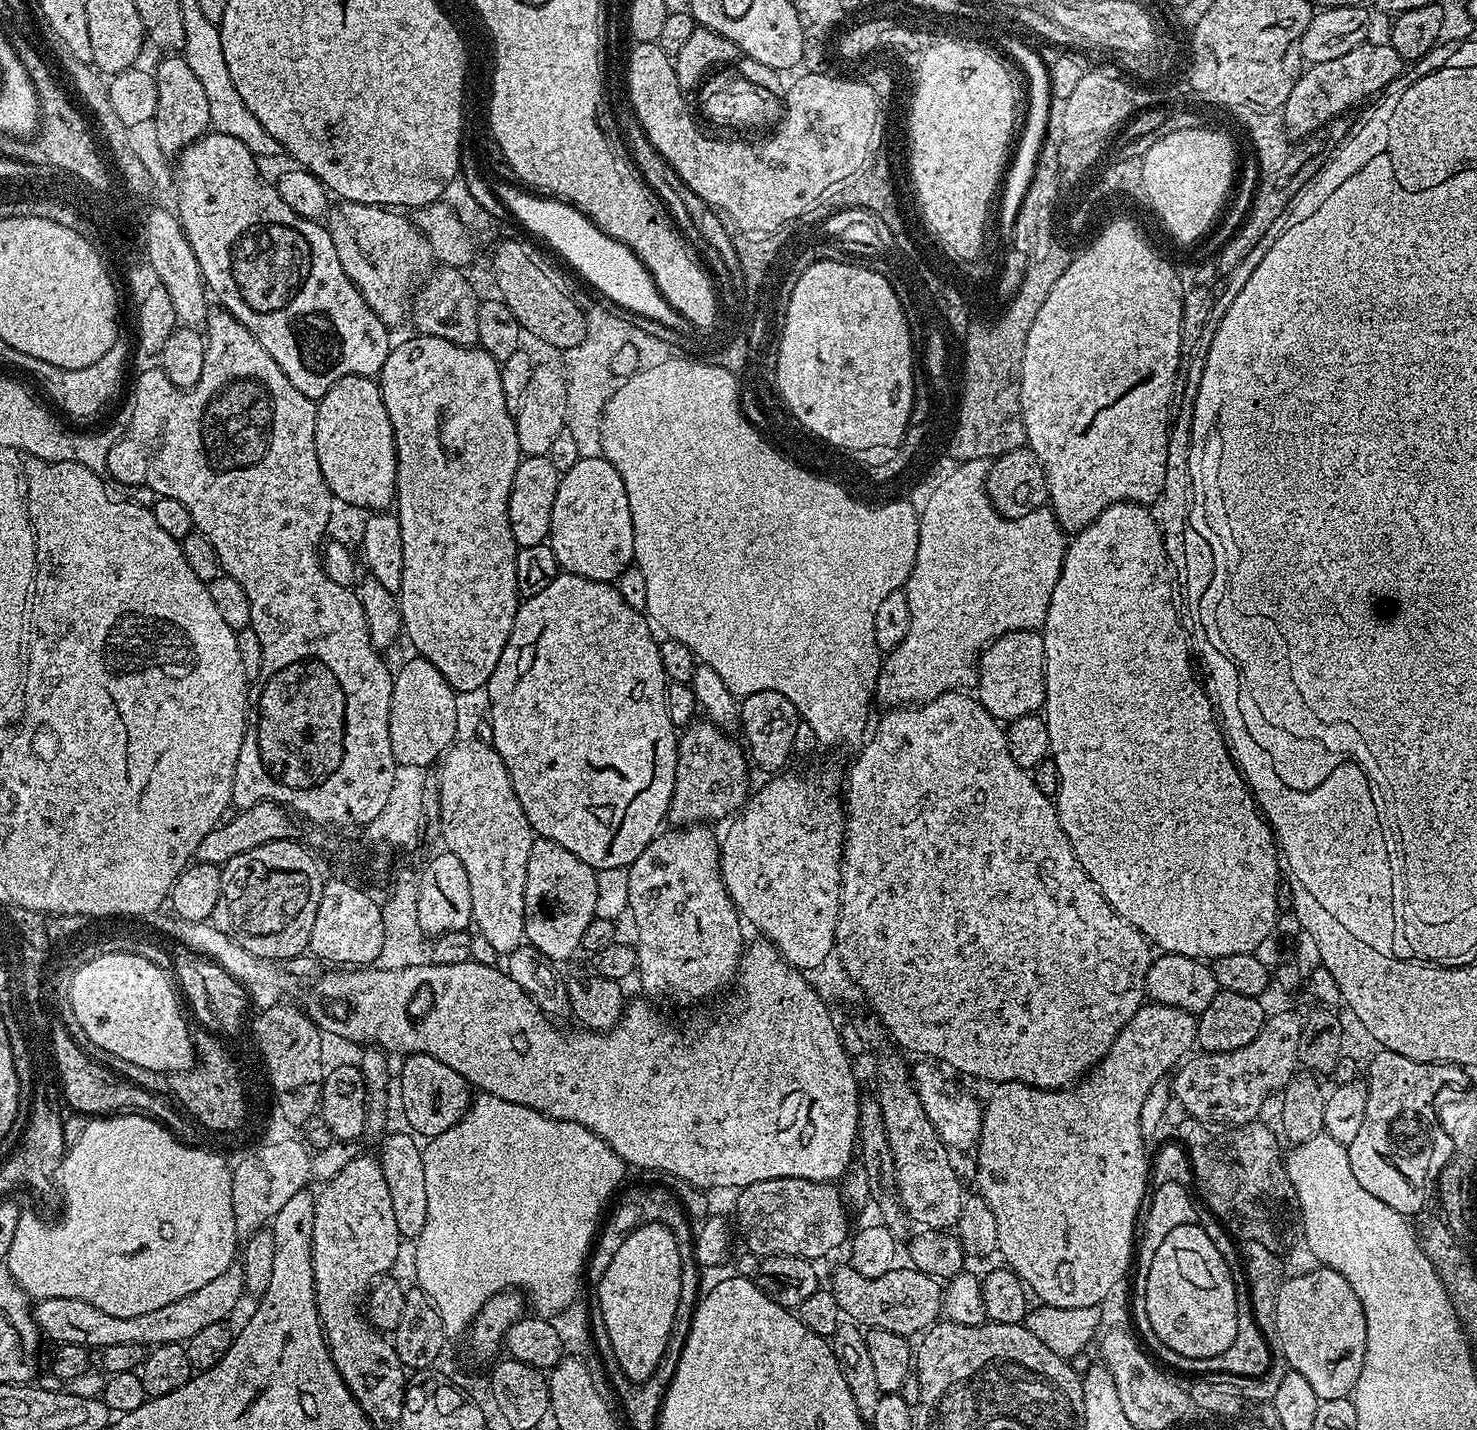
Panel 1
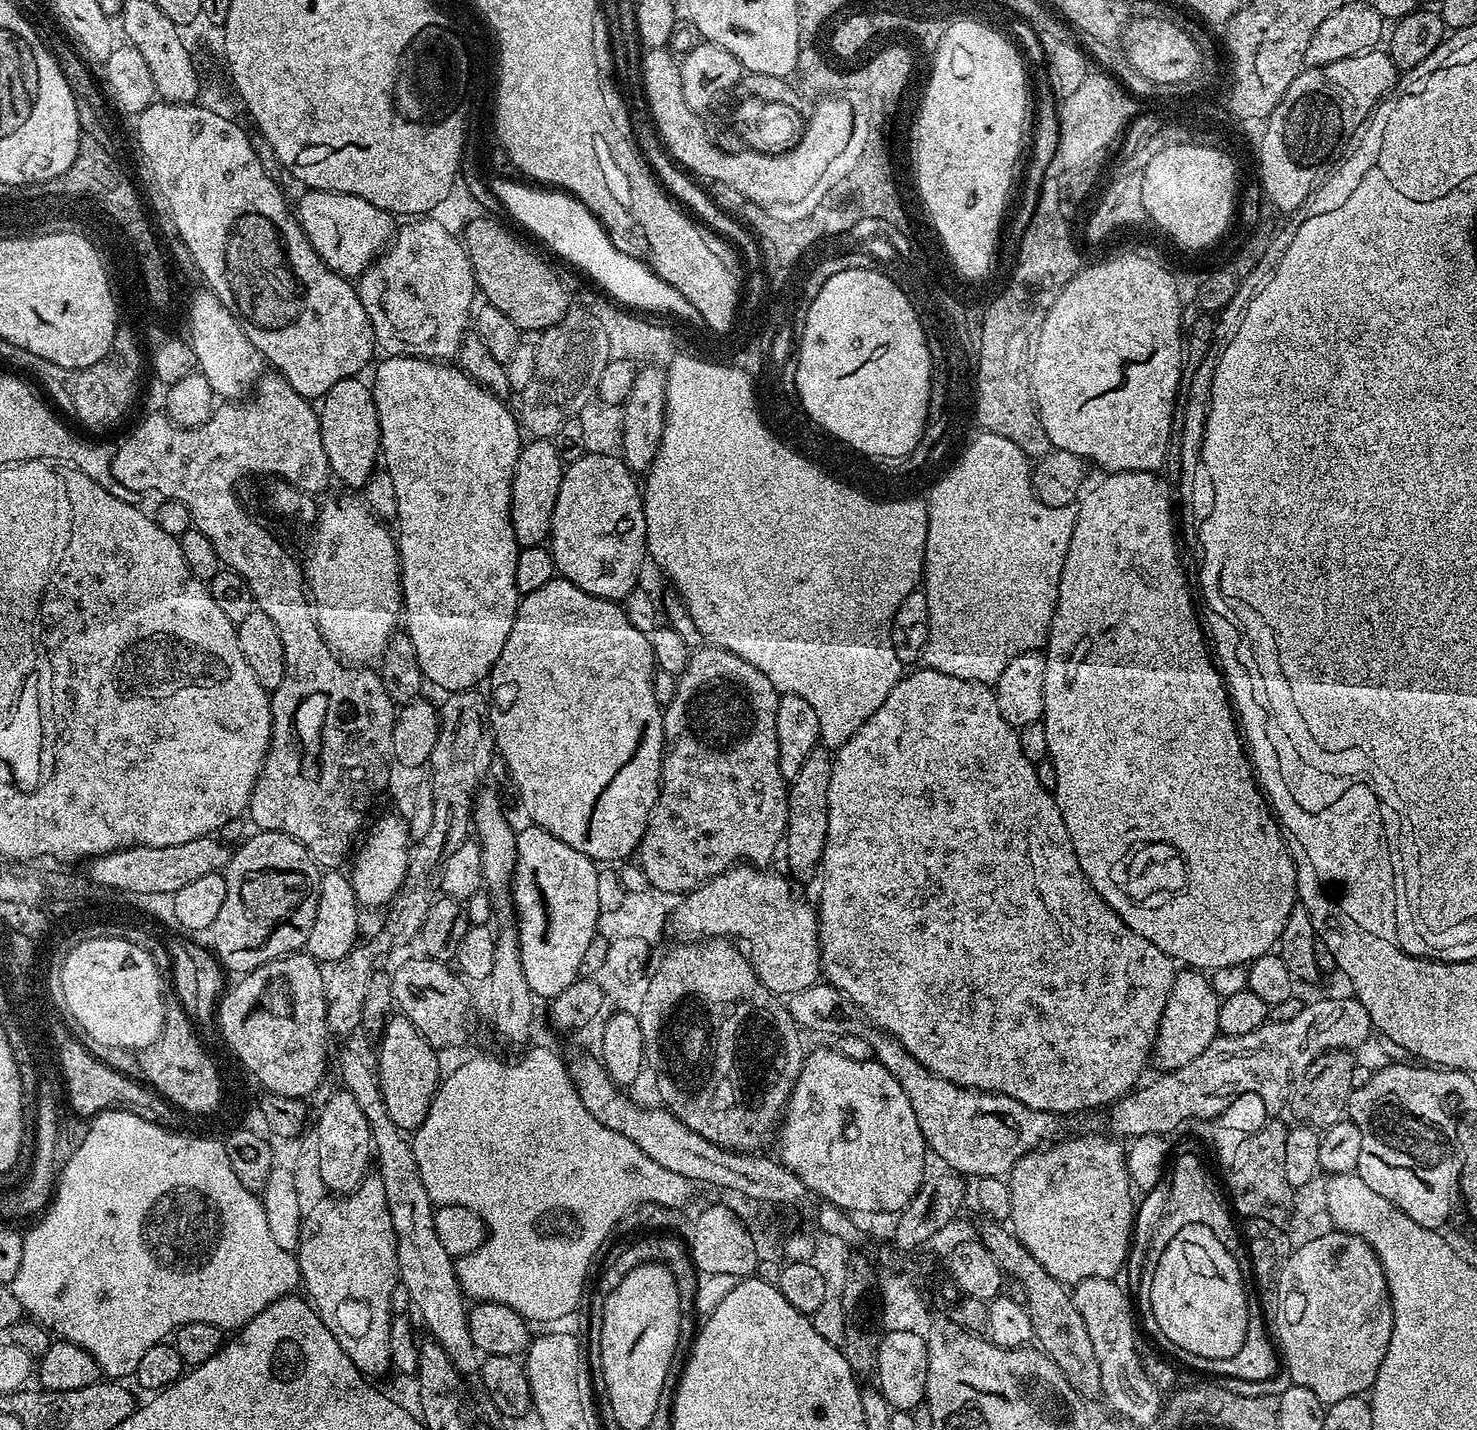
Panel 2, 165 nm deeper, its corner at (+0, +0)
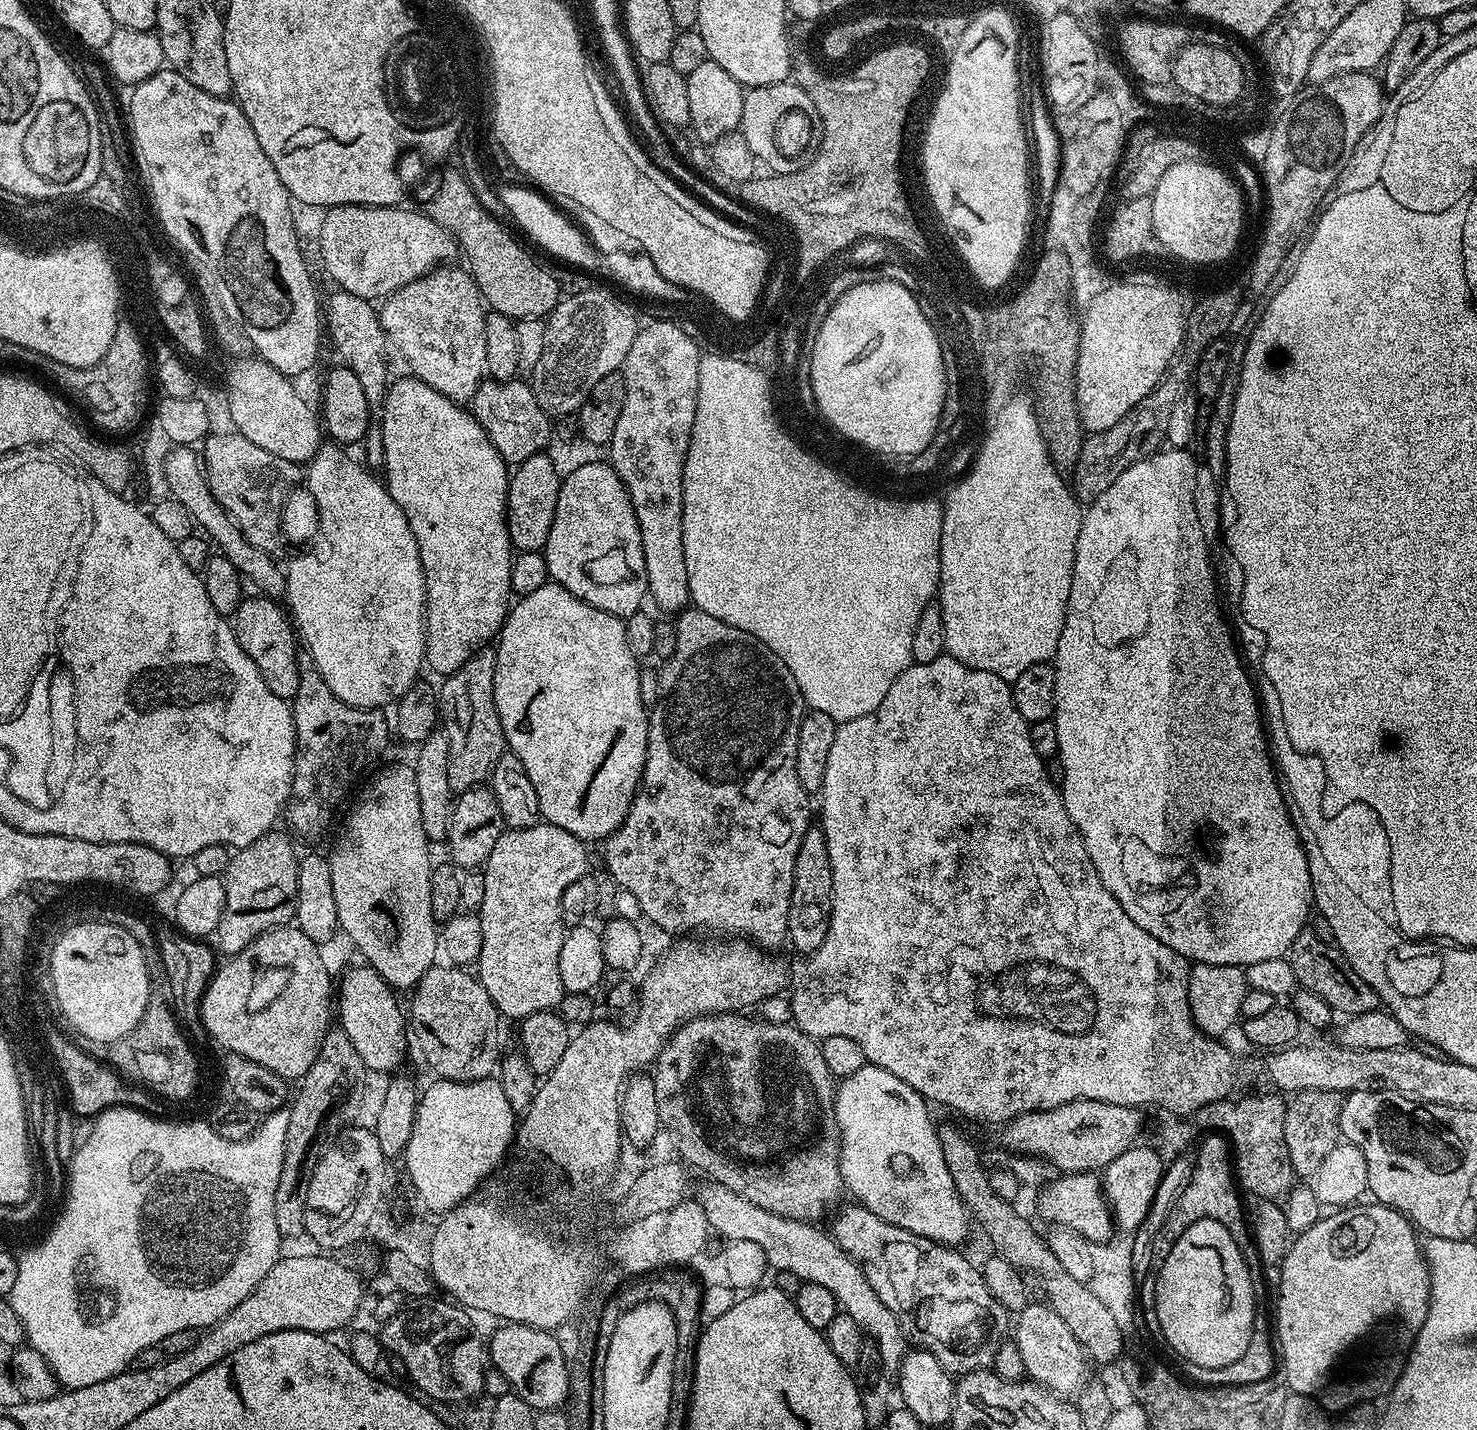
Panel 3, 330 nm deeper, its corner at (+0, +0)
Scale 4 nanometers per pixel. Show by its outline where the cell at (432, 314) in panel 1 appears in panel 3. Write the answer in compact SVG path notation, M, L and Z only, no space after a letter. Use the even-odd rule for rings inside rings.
M481 380L478 390L472 395L470 411L472 417L482 426L482 430L486 430L490 442L502 459L512 466L520 464L523 456L535 451L547 435L547 424L544 416L540 415L540 409L536 408L531 392L511 380Z

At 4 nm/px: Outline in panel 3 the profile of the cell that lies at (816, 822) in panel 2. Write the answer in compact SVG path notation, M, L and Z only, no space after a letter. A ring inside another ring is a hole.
M811 825L802 838L794 866L794 886L791 890L791 906L787 915L787 941L802 953L812 955L821 948L828 929L829 910L833 900L833 871L830 870L829 850L824 829Z

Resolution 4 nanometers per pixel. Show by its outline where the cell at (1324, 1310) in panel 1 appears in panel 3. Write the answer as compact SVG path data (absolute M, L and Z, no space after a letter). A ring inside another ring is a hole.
M1369 1202L1361 1203L1359 1206L1349 1206L1339 1210L1329 1211L1321 1215L1305 1232L1299 1233L1288 1246L1286 1262L1282 1262L1282 1278L1278 1289L1280 1297L1276 1300L1276 1324L1274 1320L1274 1336L1278 1341L1278 1356L1282 1361L1282 1367L1286 1370L1287 1386L1295 1395L1310 1396L1317 1404L1325 1409L1340 1408L1347 1410L1361 1402L1371 1401L1371 1396L1376 1396L1380 1391L1391 1389L1396 1383L1400 1369L1412 1350L1412 1344L1416 1335L1422 1330L1428 1313L1430 1302L1430 1274L1428 1273L1428 1262L1424 1256L1424 1249L1419 1246L1417 1229L1411 1220L1398 1210L1394 1210L1385 1204Z

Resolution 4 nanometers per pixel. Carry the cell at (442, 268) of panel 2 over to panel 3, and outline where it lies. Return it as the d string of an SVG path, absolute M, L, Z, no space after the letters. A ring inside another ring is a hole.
M437 266L431 272L425 272L424 275L419 276L414 282L410 282L406 286L402 286L398 291L393 292L391 296L383 301L384 309L379 309L378 315L380 318L380 325L384 328L385 334L388 335L388 343L393 349L400 351L402 359L408 363L408 368L415 379L426 382L426 386L430 386L434 390L438 390L438 394L442 394L446 398L455 400L457 404L464 406L471 401L472 395L478 390L480 381L486 376L486 322L484 317L486 315L486 305L480 295L478 286L473 282L471 275L463 267L452 268L456 266Z

